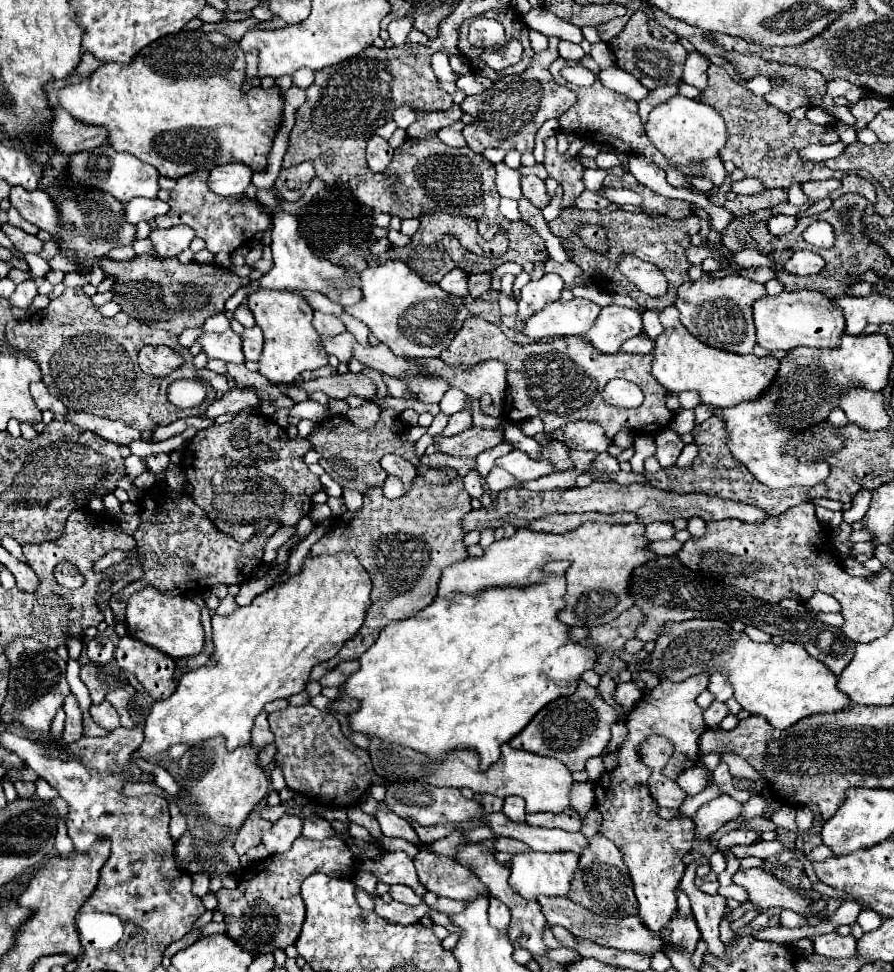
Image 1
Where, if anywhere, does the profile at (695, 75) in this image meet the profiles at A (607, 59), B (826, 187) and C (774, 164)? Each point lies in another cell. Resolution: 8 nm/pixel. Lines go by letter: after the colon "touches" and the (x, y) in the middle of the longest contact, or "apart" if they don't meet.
A: apart
B: apart
C: touches (707, 77)

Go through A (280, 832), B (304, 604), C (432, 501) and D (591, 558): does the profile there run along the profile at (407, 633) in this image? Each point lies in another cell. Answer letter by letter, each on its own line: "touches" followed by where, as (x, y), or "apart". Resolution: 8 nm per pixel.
A: apart
B: apart
C: touches (394, 621)
D: touches (524, 585)

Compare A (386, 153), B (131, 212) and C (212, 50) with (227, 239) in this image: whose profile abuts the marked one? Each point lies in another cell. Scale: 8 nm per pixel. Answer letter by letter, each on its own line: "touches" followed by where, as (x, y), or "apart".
A: apart
B: touches (165, 212)
C: touches (193, 172)

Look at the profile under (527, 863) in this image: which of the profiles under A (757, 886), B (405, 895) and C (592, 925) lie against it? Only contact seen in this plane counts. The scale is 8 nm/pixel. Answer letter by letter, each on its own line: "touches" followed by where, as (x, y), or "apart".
A: apart
B: apart
C: touches (550, 896)

